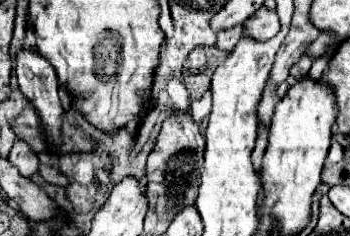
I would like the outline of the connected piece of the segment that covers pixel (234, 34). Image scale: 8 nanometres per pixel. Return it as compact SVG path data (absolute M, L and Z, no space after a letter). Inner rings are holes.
M236 24L234 28L230 30L224 30L218 34L218 40L216 40L216 46L220 50L226 50L226 52L232 52L234 46L238 44L238 40L242 38L242 24Z

